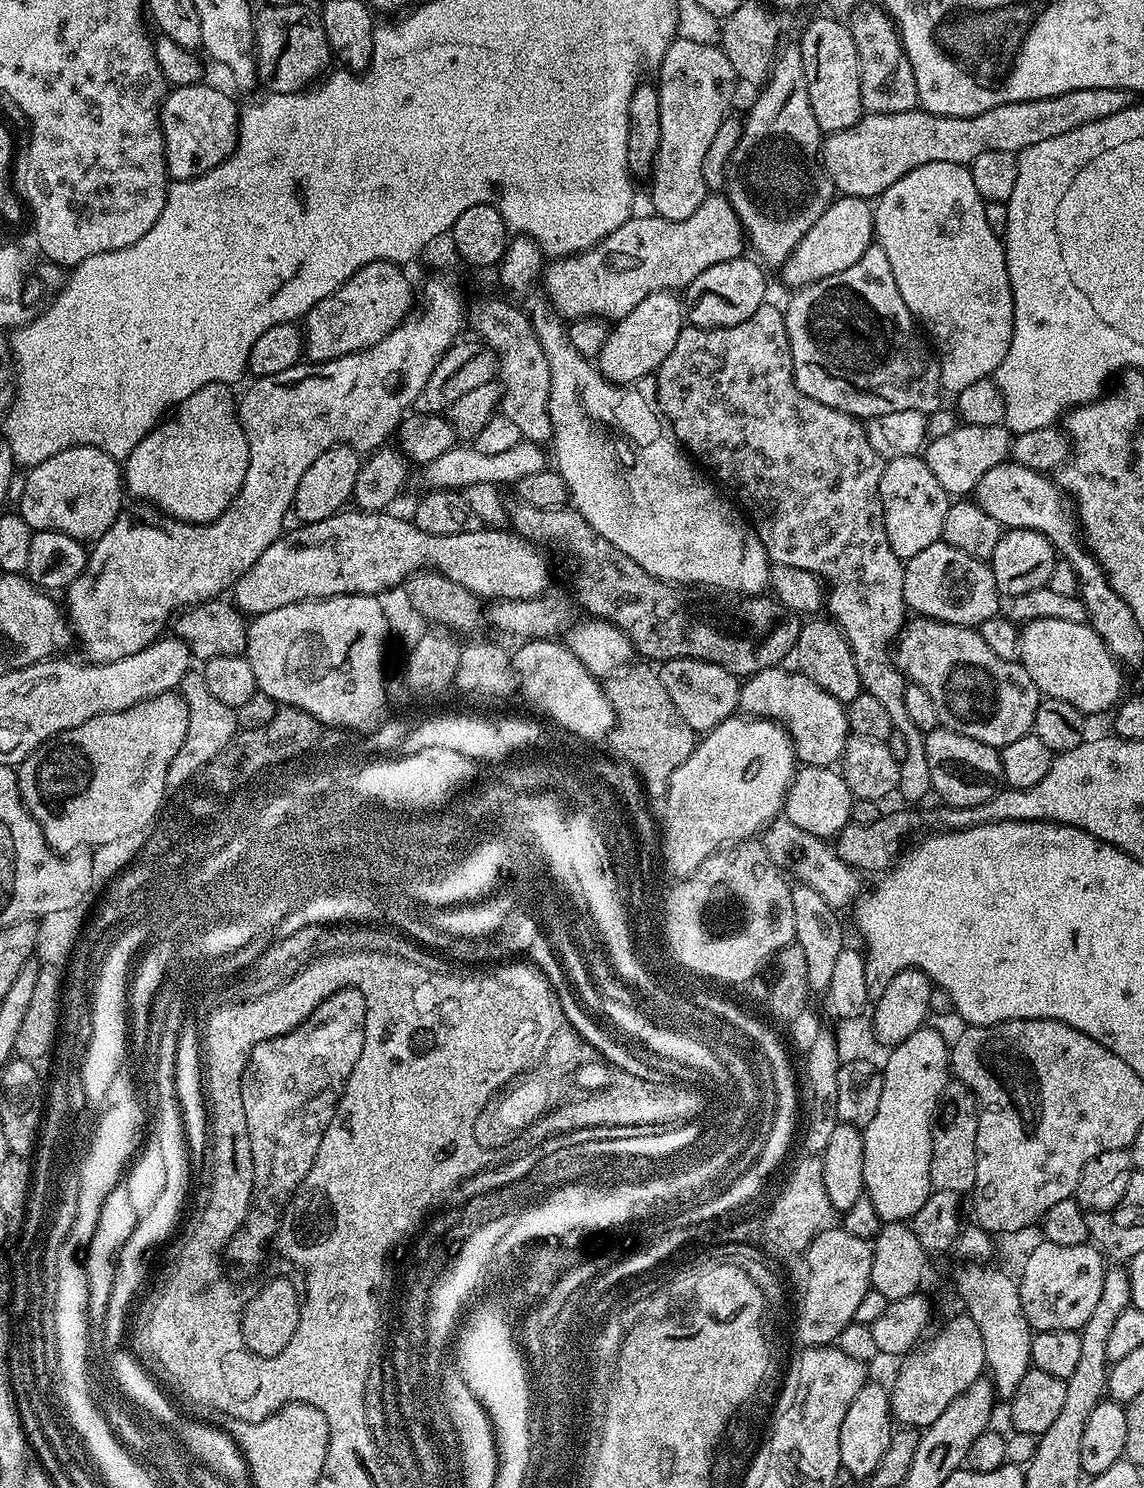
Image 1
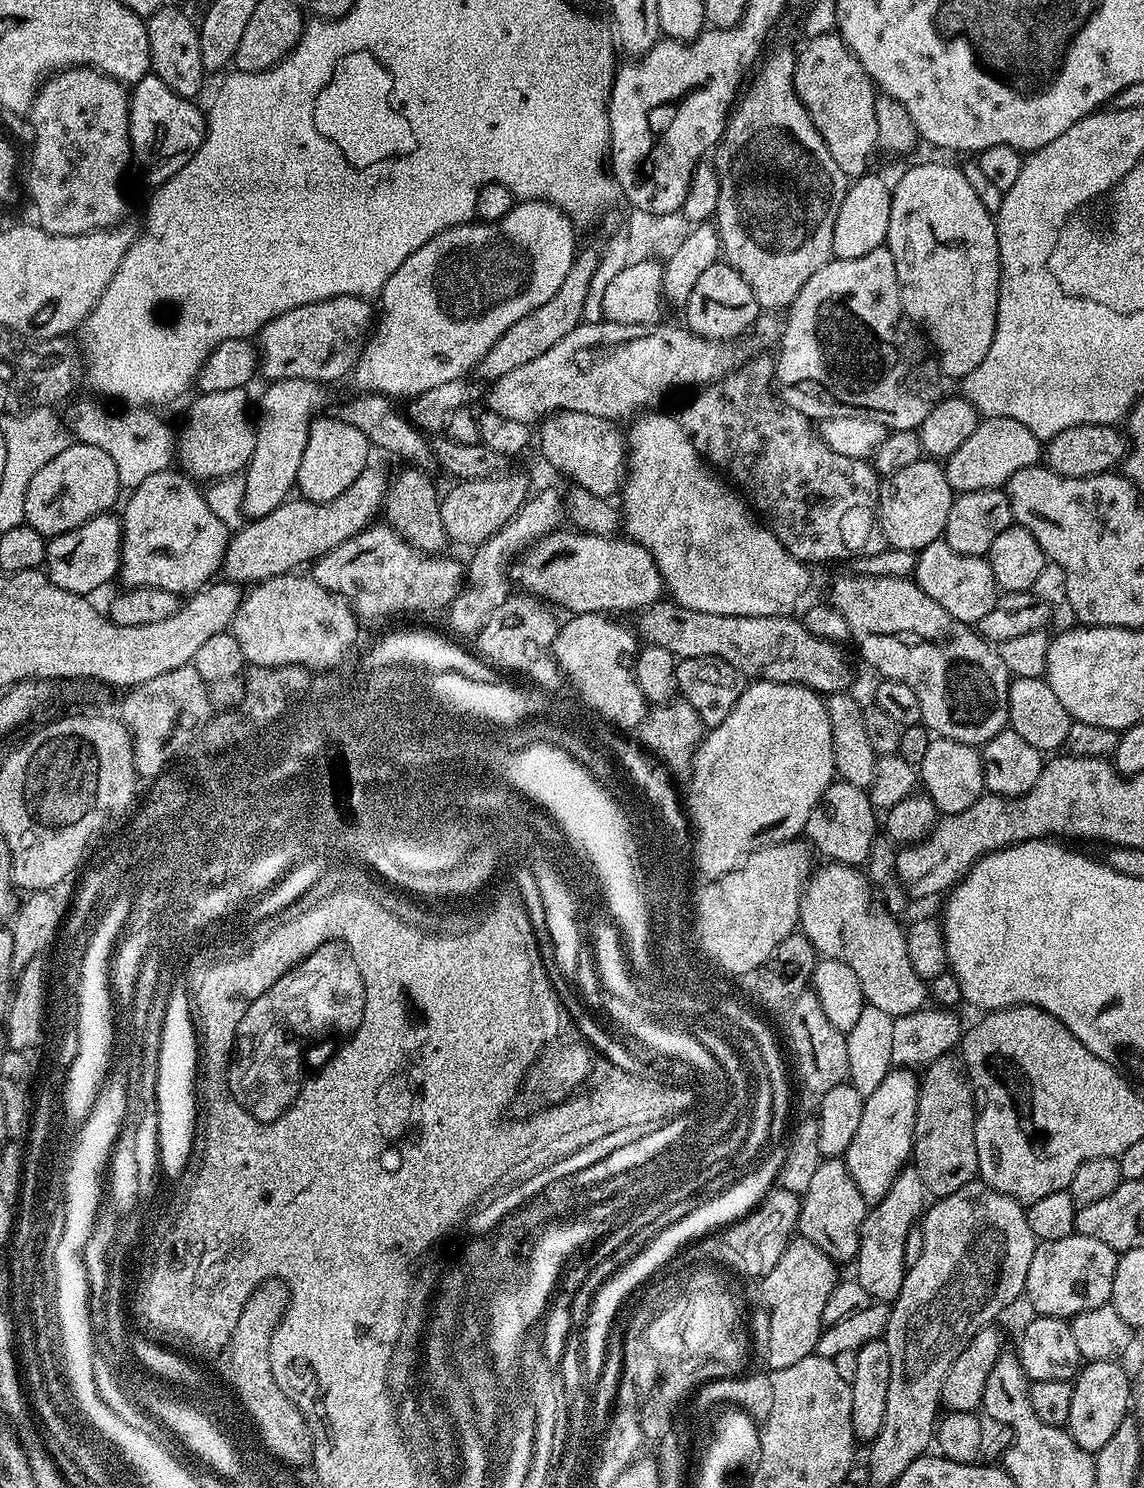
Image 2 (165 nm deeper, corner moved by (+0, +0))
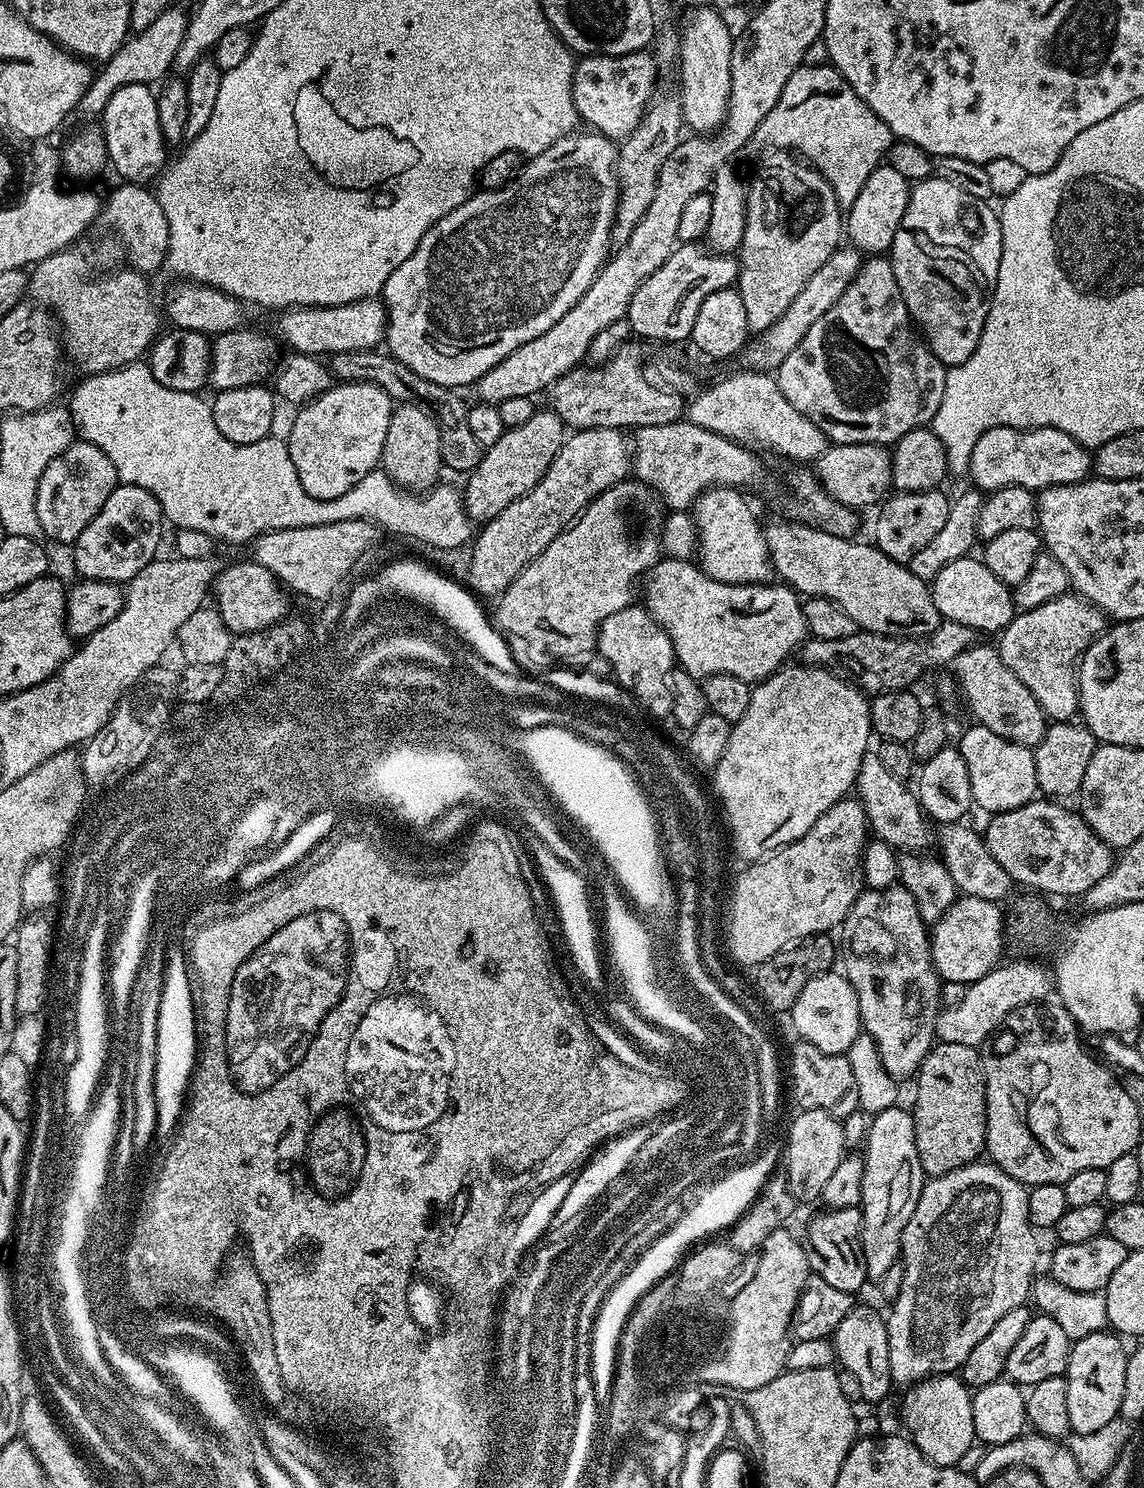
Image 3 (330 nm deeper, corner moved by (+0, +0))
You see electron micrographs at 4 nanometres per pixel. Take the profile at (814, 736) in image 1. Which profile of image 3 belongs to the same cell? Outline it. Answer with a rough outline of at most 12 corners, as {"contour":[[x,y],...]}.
{"contour":[[869,750],[854,792],[875,839],[923,853],[930,821],[917,793]]}

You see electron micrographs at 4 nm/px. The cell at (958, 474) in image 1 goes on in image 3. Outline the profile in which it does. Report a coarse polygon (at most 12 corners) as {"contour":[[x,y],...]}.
{"contour":[[998,426],[966,472],[985,494],[1089,479],[1089,449],[1062,430]]}

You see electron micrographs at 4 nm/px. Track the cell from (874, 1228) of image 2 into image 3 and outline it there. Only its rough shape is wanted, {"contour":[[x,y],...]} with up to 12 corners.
{"contour":[[911,1111],[875,1113],[862,1143],[868,1280],[900,1260],[926,1179]]}

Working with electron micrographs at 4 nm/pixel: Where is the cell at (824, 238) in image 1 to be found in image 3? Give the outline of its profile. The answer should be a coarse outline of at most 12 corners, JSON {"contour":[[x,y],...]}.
{"contour":[[888,162],[846,208],[846,236],[884,254],[906,214],[910,181]]}

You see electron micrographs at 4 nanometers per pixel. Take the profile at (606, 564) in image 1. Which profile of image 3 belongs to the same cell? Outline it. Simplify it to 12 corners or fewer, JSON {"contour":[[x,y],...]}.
{"contour":[[384,350],[337,352],[337,381],[365,380],[396,404],[427,406],[443,467],[473,472],[484,448],[469,401]]}

